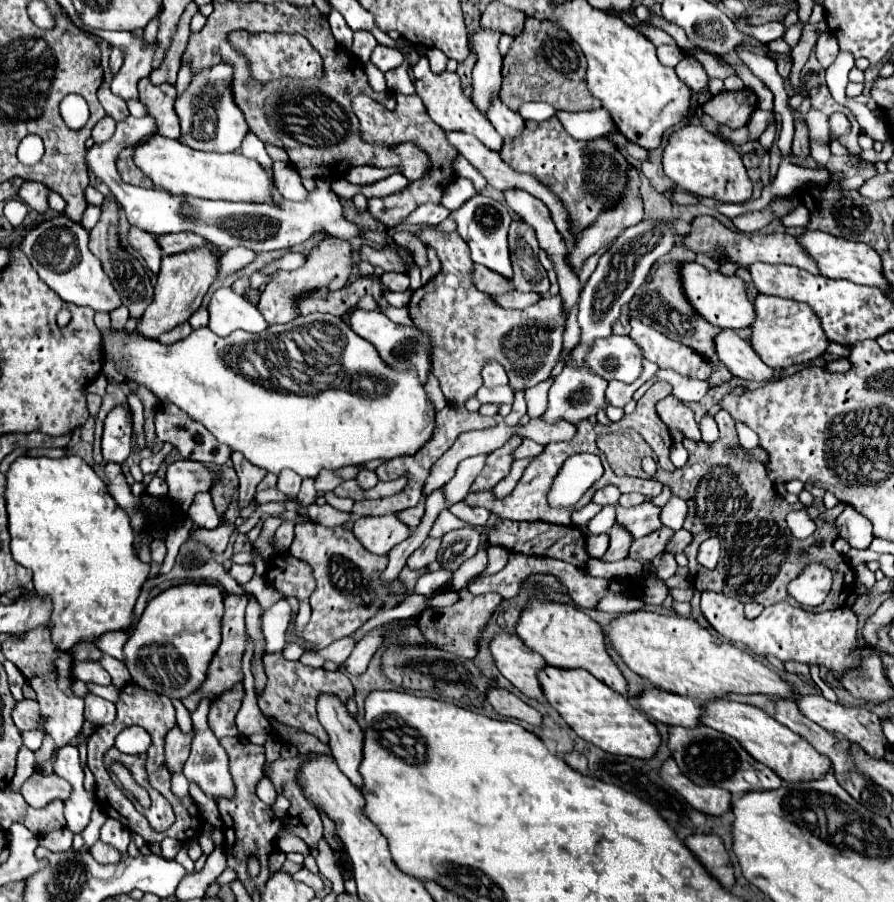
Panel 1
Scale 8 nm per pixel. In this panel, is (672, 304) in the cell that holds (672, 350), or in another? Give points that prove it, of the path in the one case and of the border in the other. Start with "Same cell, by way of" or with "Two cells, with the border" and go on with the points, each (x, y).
Two cells, with the border (645, 324), (655, 328), (659, 333), (666, 335), (669, 339), (673, 339), (673, 341), (680, 341), (688, 345), (700, 354)

